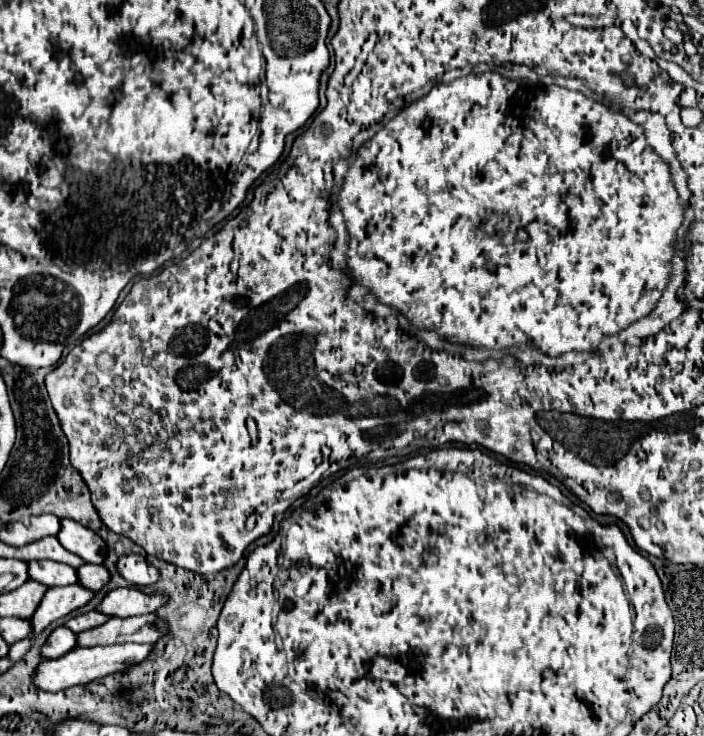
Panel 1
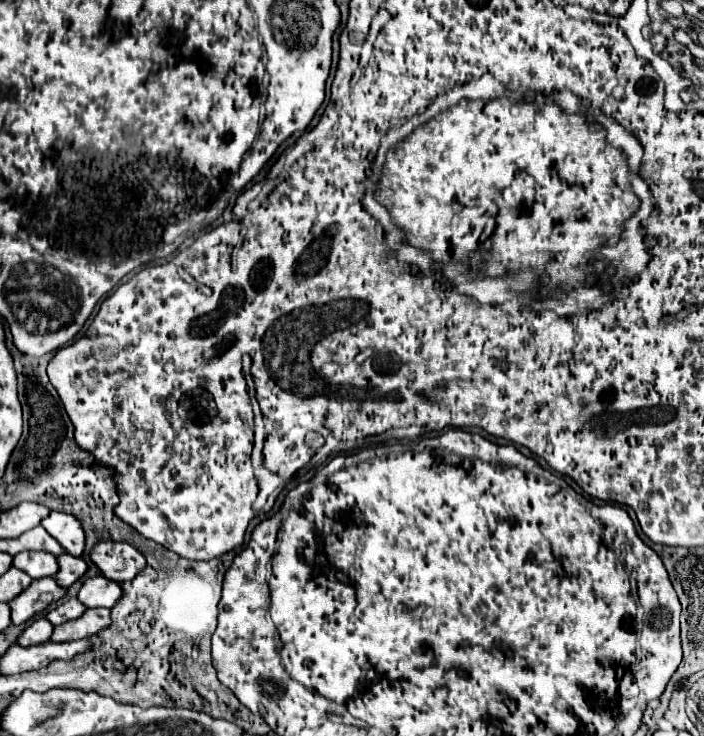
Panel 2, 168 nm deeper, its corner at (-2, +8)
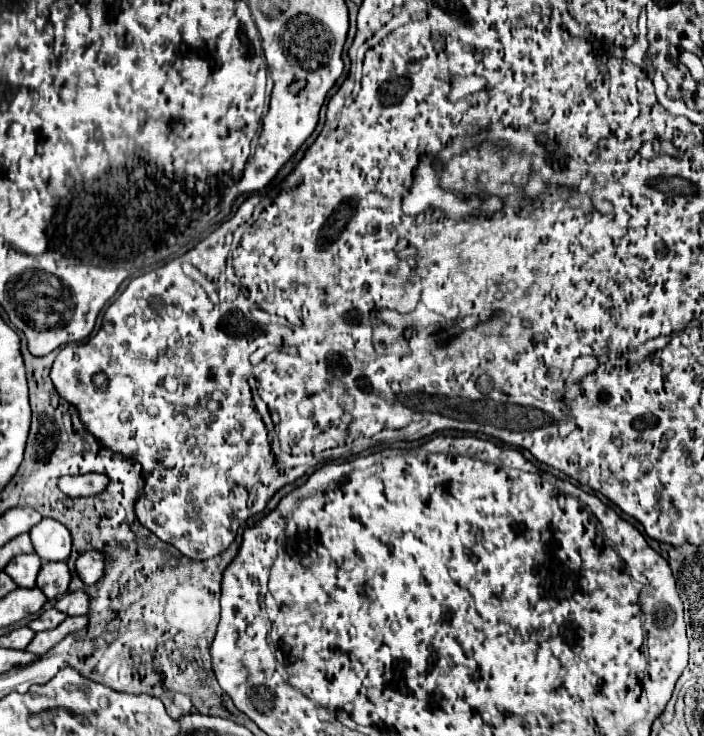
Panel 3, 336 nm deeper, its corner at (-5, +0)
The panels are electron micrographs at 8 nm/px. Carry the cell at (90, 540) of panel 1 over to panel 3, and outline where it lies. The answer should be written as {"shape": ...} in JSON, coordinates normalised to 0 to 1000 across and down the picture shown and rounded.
{"shape":[[[60,705],[48,713],[43,719],[43,735],[60,762],[94,762],[102,743],[99,721],[77,705]]]}

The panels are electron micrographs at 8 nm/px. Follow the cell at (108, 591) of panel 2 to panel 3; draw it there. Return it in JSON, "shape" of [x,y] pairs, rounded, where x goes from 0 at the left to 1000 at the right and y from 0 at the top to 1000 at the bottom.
{"shape":[[[119,803],[94,806],[88,814],[80,817],[80,827],[94,836],[122,836],[125,833],[125,808]]]}

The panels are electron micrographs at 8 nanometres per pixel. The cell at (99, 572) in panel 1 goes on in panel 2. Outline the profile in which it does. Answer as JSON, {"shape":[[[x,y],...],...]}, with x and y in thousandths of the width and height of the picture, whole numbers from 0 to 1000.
{"shape":[[[89,751],[84,757],[84,779],[81,779],[81,792],[87,798],[101,798],[109,787],[115,787],[124,779],[124,765],[115,757],[104,757]]]}

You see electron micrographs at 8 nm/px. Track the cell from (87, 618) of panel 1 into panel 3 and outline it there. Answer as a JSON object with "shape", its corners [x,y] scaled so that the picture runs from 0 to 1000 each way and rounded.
{"shape":[[[68,827],[68,830],[60,830],[51,841],[40,844],[40,852],[43,852],[45,857],[65,857],[65,855],[82,852],[82,846],[88,846],[91,841],[94,841],[94,836],[88,836],[85,830]]]}

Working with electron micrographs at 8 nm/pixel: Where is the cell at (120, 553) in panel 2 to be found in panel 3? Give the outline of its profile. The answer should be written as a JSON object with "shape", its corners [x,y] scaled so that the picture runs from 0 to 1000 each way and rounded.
{"shape":[[[125,749],[108,760],[108,779],[119,795],[134,795],[148,781],[148,754]]]}

